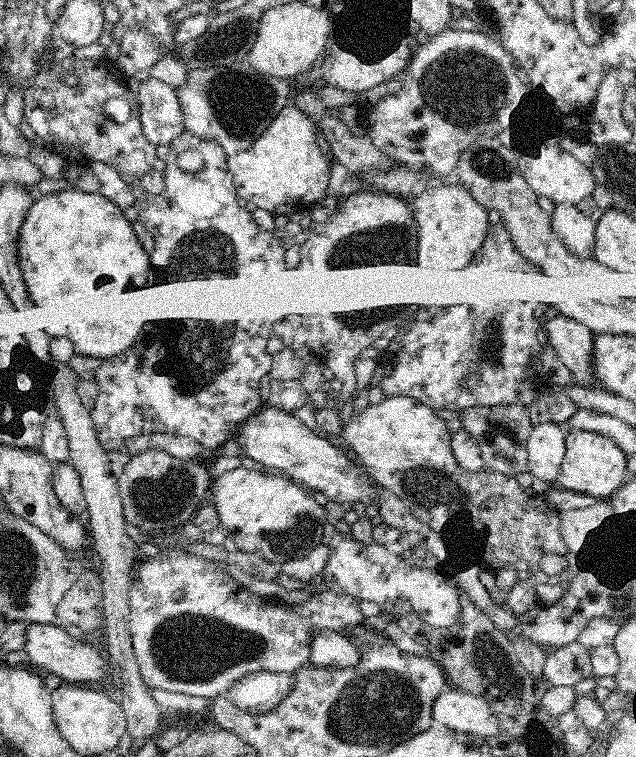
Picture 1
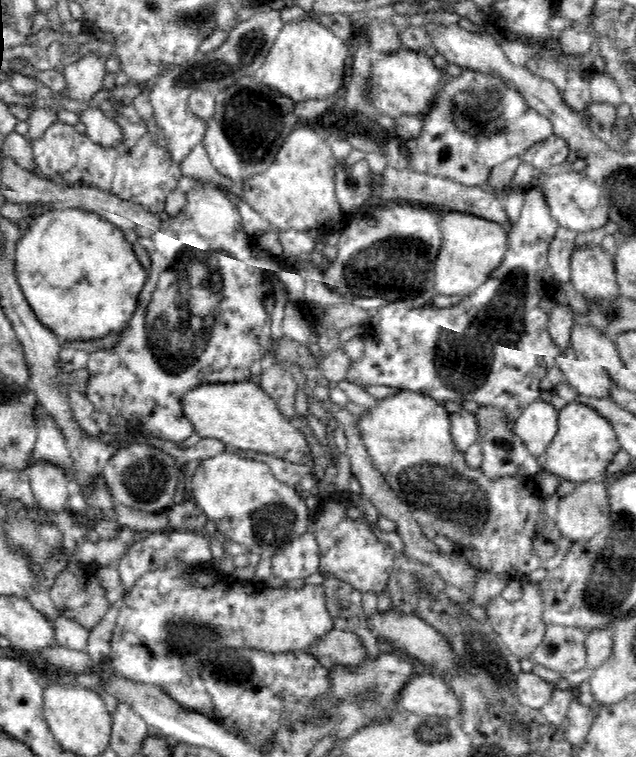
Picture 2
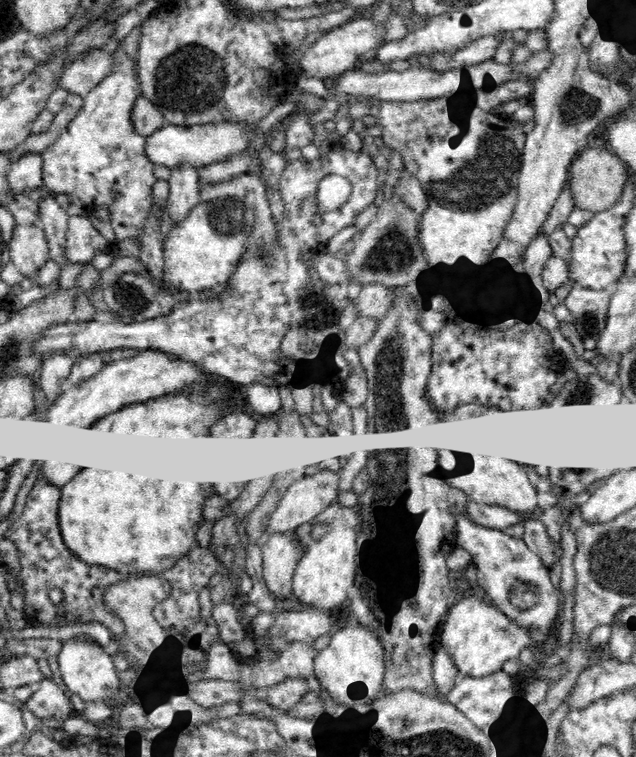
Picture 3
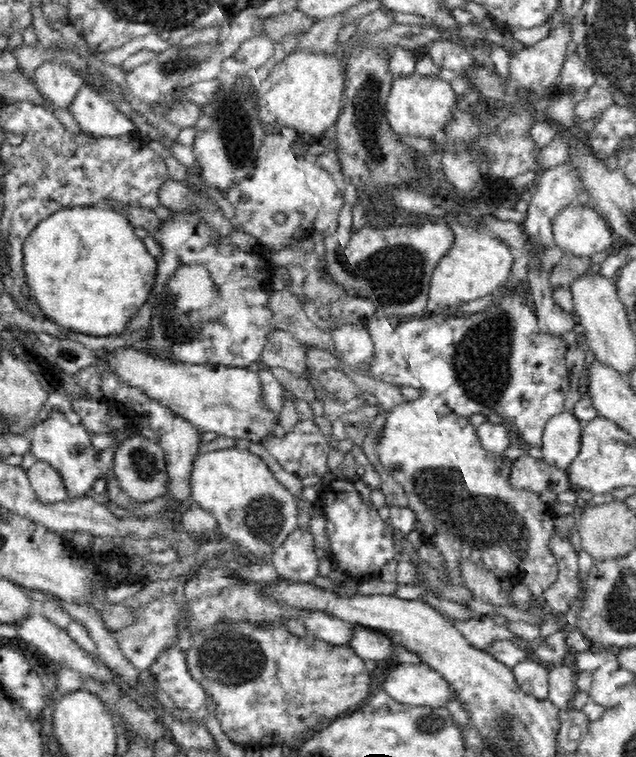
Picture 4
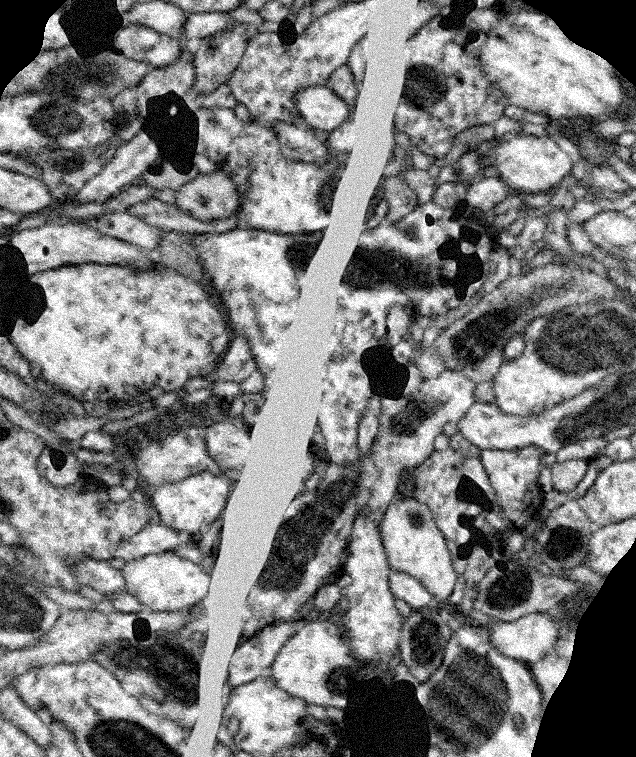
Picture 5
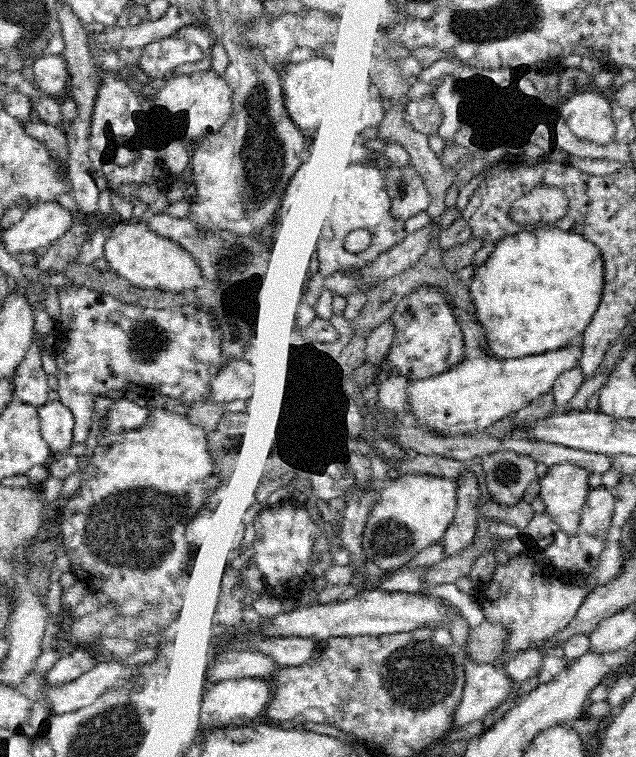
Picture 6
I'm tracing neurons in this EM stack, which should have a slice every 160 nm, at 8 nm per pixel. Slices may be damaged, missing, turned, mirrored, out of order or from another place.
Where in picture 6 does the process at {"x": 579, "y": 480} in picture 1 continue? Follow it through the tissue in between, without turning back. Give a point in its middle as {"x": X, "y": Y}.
{"x": 14, "y": 444}

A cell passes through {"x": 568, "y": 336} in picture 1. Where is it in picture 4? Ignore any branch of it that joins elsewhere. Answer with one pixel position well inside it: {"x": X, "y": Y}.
{"x": 613, "y": 400}

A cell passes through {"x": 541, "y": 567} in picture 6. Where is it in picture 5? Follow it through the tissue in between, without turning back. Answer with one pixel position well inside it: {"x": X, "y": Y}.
{"x": 275, "y": 64}

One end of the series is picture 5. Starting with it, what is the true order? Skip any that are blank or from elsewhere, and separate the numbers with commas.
5, 3, 6, 4, 2, 1

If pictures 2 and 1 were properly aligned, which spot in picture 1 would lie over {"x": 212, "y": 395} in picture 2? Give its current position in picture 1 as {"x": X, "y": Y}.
{"x": 225, "y": 416}

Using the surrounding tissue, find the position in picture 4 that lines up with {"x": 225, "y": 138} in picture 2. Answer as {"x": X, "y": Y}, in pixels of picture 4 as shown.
{"x": 206, "y": 123}

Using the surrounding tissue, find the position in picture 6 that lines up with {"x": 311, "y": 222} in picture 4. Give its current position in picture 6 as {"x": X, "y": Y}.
{"x": 333, "y": 238}

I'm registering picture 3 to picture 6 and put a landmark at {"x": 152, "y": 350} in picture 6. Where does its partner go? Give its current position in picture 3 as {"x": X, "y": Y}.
{"x": 469, "y": 359}

